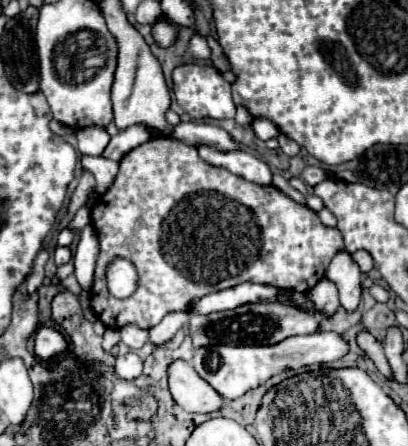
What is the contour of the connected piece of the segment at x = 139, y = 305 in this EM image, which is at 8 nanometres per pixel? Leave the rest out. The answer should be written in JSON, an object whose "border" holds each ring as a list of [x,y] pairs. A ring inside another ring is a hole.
{"border":[[[173,138],[149,140],[119,162],[119,174],[111,188],[101,194],[91,210],[91,222],[99,238],[99,258],[91,288],[91,310],[107,328],[135,324],[139,328],[157,326],[169,312],[187,312],[199,298],[243,282],[257,282],[281,290],[309,292],[321,278],[331,258],[345,250],[337,228],[321,224],[317,214],[281,194],[275,186],[259,186],[225,168],[203,162],[197,148]],[[113,256],[127,258],[139,272],[139,288],[131,298],[117,300],[105,286],[105,266]]]}

